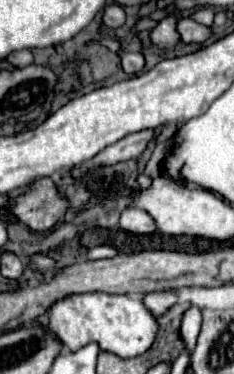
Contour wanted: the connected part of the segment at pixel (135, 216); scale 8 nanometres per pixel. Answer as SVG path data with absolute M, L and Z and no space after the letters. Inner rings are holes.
M128 206L122 212L120 228L130 232L130 234L152 234L152 232L156 232L156 226L154 226L154 220L150 218L150 214L146 214L146 210L136 208L136 206Z

